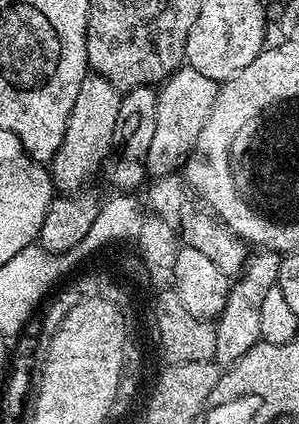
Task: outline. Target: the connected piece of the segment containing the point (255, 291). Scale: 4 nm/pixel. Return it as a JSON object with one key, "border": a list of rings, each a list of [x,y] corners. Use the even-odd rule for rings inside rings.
{"border":[[[263,249],[259,253],[260,255],[252,254],[248,258],[243,274],[231,283],[227,304],[215,323],[217,349],[214,362],[223,369],[238,363],[241,357],[245,357],[245,353],[249,353],[249,349],[253,349],[253,345],[261,342],[261,301],[264,300],[265,293],[269,293],[269,289],[276,286],[280,256],[271,249]]]}

